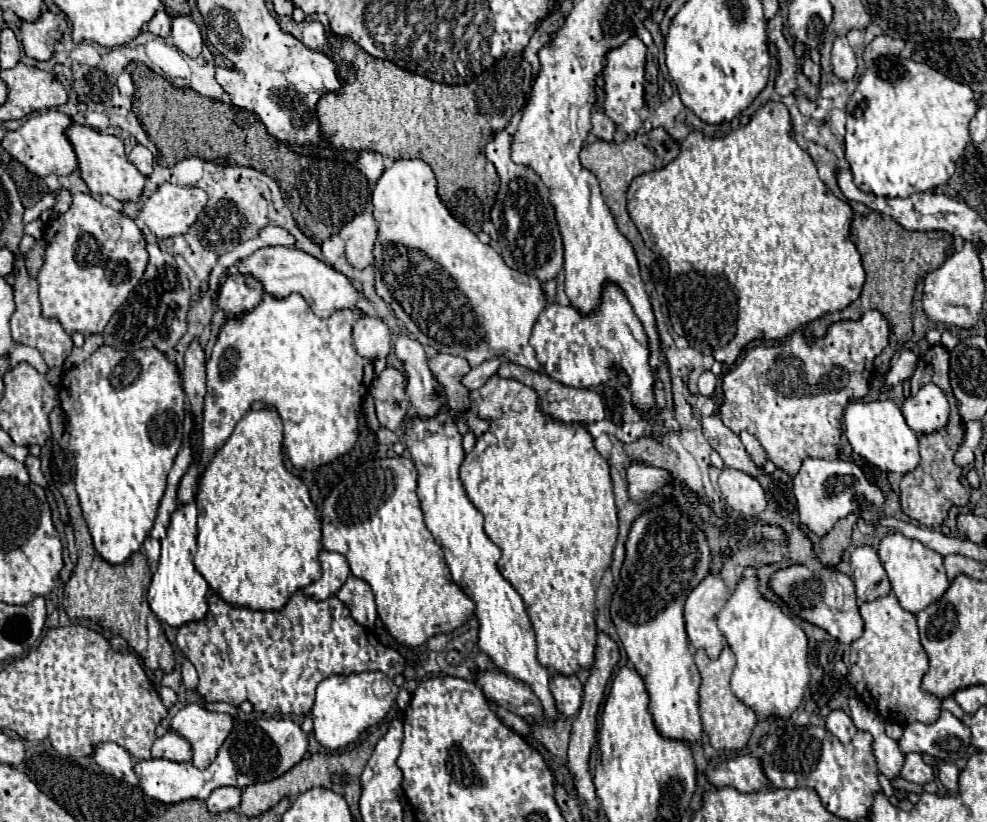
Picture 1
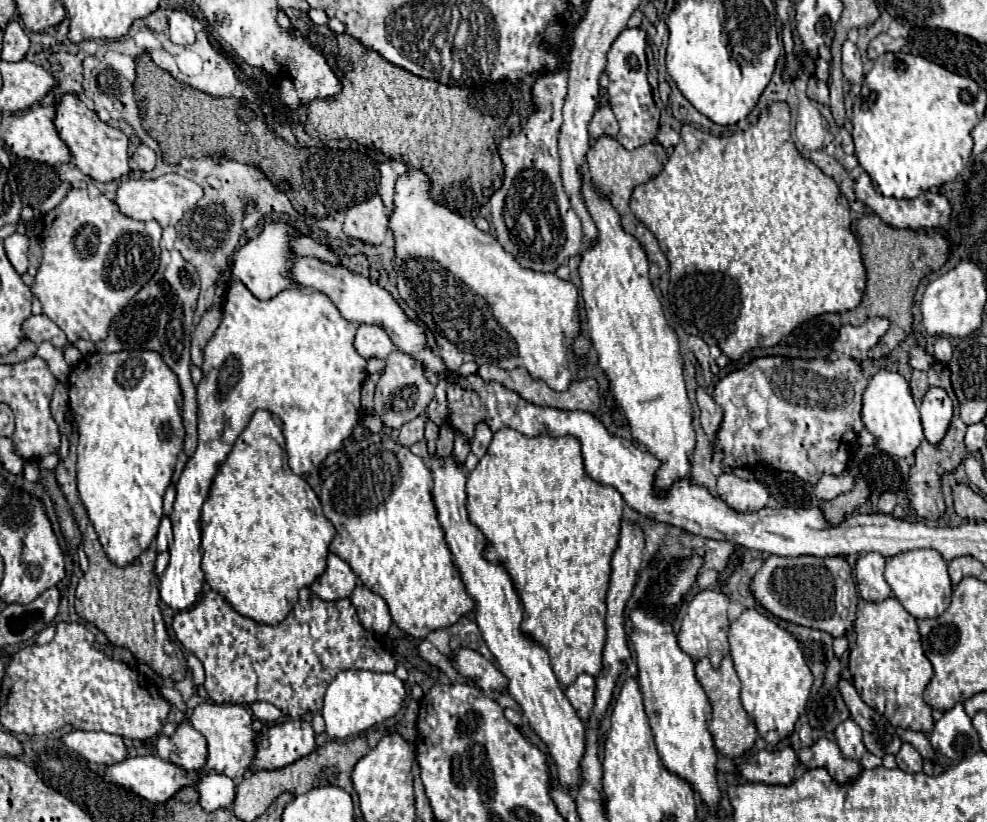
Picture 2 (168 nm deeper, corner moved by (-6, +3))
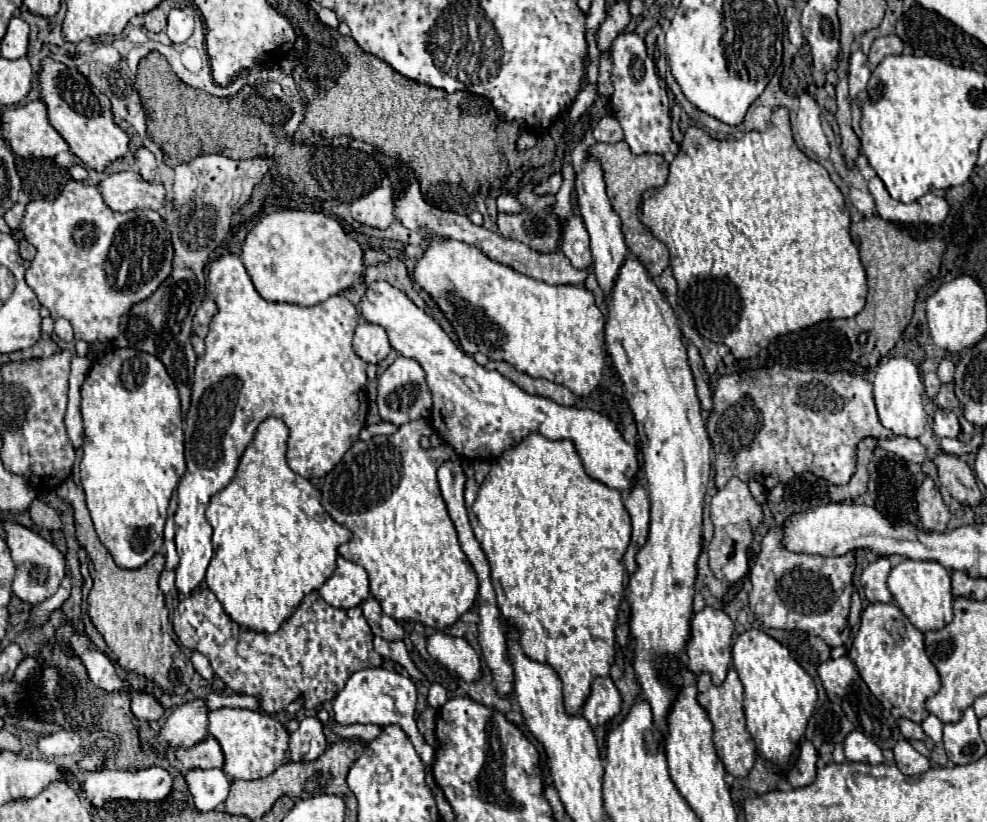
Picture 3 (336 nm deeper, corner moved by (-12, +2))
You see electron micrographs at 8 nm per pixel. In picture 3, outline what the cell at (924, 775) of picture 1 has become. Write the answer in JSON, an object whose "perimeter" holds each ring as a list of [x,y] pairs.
{"perimeter":[[[900,739],[898,745],[894,747],[894,759],[896,767],[904,775],[920,775],[930,769],[930,761],[924,755],[920,755],[906,739]]]}

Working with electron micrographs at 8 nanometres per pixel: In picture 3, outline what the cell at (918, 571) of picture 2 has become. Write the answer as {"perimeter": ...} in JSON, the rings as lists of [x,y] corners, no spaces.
{"perimeter":[[[904,559],[900,565],[896,565],[890,571],[888,577],[888,589],[892,597],[896,599],[898,607],[904,611],[904,615],[912,621],[914,627],[920,631],[930,631],[930,629],[942,629],[952,621],[952,581],[950,581],[950,571],[938,561],[914,561],[914,559]]]}

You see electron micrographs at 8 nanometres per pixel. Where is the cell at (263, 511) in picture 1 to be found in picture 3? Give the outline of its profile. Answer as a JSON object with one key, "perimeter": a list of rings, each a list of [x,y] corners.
{"perimeter":[[[266,417],[246,447],[234,479],[210,499],[206,509],[206,517],[214,529],[214,557],[206,571],[206,583],[232,621],[262,633],[278,631],[294,609],[298,609],[304,595],[320,589],[324,581],[332,577],[338,557],[336,549],[352,537],[348,529],[338,525],[324,511],[320,491],[288,467],[286,441],[288,427],[278,417]]]}

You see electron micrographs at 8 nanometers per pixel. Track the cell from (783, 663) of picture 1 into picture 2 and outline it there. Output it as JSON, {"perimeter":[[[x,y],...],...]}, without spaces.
{"perimeter":[[[744,610],[742,616],[730,624],[728,632],[730,656],[734,670],[742,682],[742,704],[752,716],[758,734],[772,746],[794,732],[796,720],[804,714],[812,674],[800,652],[796,638],[774,624],[768,616],[756,610]]]}

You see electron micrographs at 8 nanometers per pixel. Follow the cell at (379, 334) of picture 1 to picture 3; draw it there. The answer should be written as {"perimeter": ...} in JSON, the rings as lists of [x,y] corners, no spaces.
{"perimeter":[[[360,323],[354,335],[354,351],[366,363],[378,363],[392,351],[392,345],[380,325]]]}

